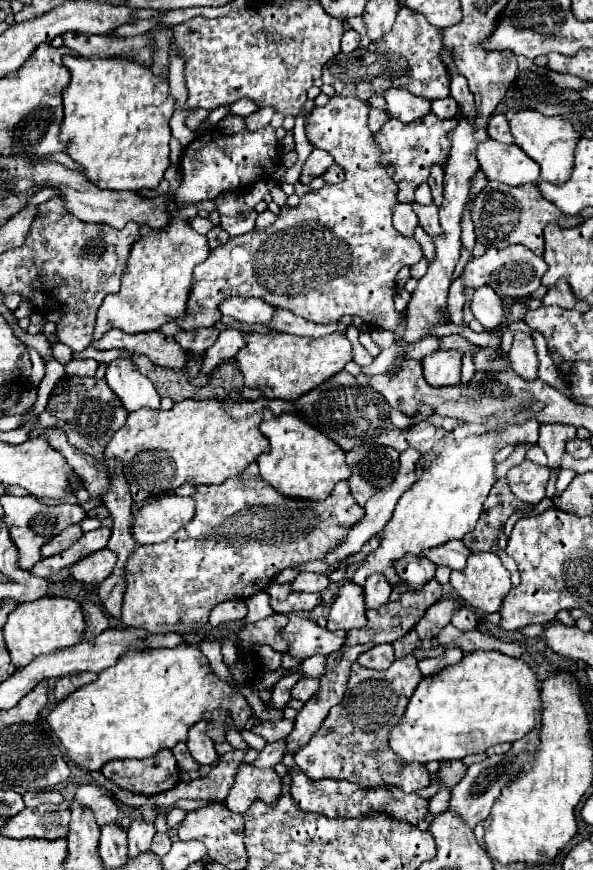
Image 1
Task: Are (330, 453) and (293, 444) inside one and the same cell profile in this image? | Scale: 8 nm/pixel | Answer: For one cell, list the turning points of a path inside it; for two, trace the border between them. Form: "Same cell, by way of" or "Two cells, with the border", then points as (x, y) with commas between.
Same cell, by way of (312, 450)

